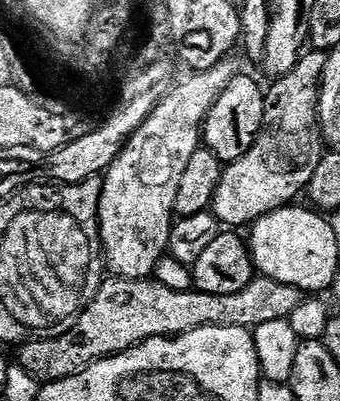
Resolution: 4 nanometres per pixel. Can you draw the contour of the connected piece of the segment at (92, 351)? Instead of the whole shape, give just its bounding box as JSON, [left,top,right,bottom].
[19,276,302,382]

